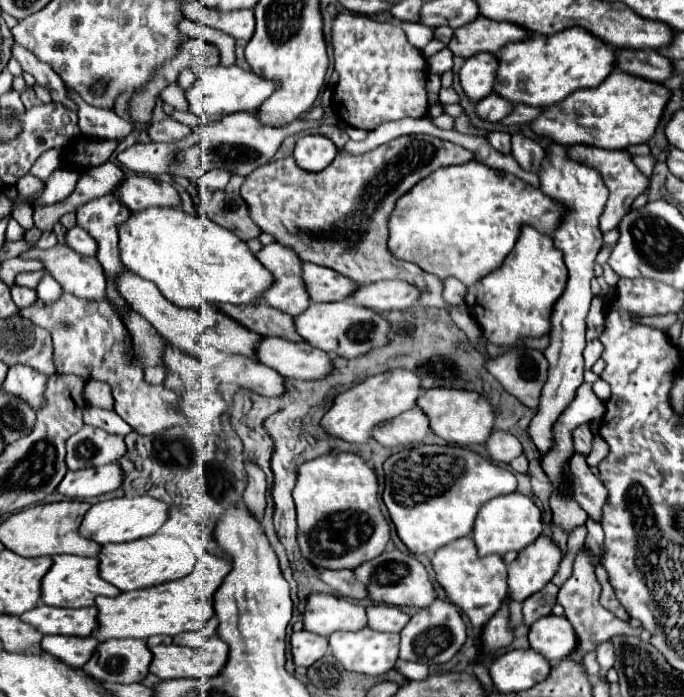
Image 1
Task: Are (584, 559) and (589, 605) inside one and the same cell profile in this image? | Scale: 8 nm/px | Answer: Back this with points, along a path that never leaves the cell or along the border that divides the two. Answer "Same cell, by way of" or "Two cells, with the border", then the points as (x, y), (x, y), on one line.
Same cell, by way of (583, 582)

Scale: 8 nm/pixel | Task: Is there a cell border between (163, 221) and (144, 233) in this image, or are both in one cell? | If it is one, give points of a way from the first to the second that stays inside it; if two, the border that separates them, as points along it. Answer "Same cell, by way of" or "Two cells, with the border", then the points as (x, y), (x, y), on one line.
Same cell, by way of (153, 227)

